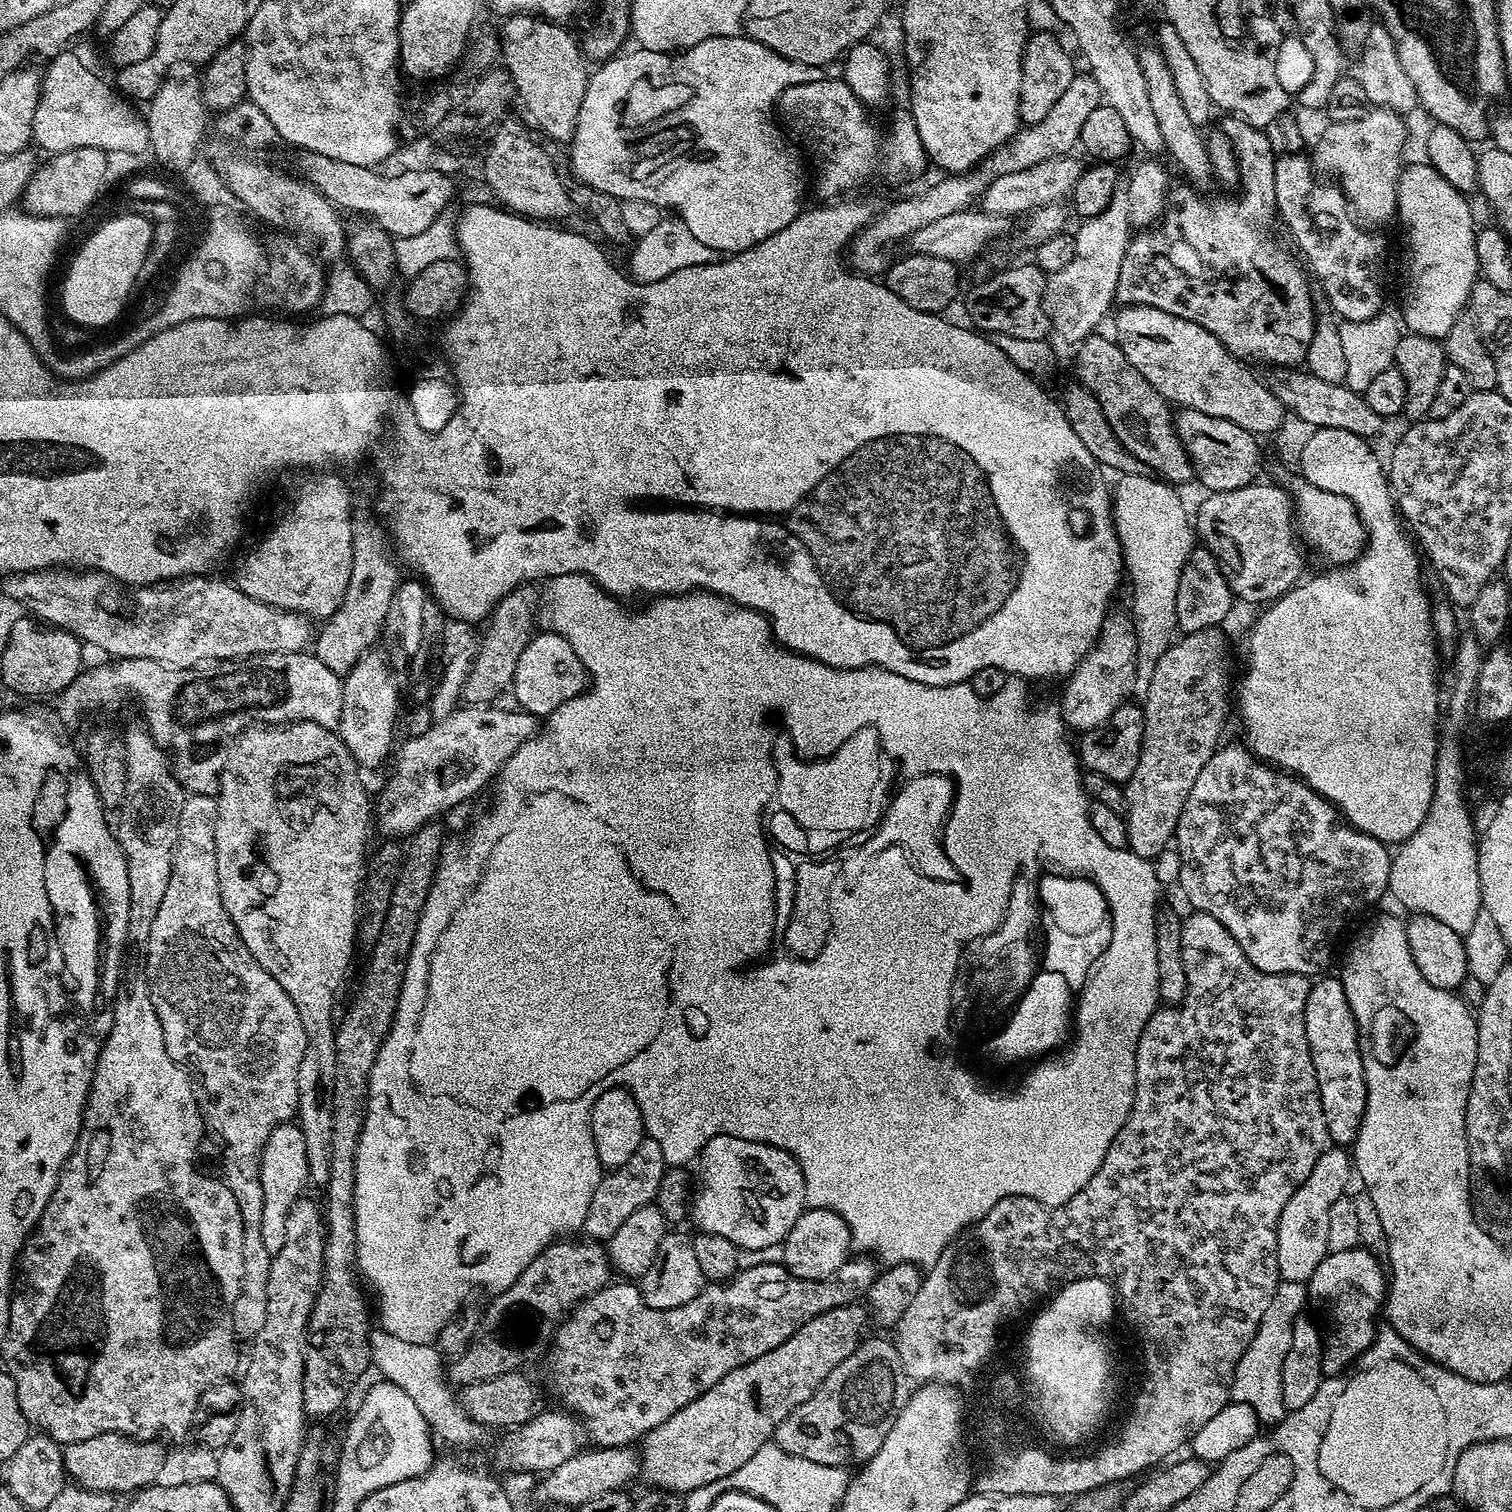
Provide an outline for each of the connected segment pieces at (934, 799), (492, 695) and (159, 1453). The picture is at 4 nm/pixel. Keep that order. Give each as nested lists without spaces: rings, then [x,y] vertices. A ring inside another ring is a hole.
[[[936,776],[932,780],[920,780],[920,784],[904,788],[904,792],[900,792],[900,800],[892,804],[892,808],[896,808],[896,816],[900,816],[900,820],[896,820],[896,828],[888,828],[888,824],[883,824],[880,828],[880,836],[892,836],[892,840],[908,844],[908,852],[916,856],[921,874],[934,880],[952,880],[958,874],[942,843],[948,813],[952,811],[953,795],[954,784],[949,777]],[[896,832],[900,832],[900,836],[896,836]]]
[[[521,586],[515,588],[510,594],[503,596],[496,604],[495,609],[488,623],[488,630],[484,634],[484,641],[480,644],[480,649],[474,652],[472,659],[472,669],[469,671],[469,677],[466,678],[466,684],[463,692],[463,703],[468,706],[488,706],[499,698],[503,692],[507,693],[512,687],[512,679],[515,670],[518,667],[518,658],[521,657],[523,650],[532,640],[534,628],[534,601],[537,599],[537,589],[532,586]]]
[[[120,1432],[98,1434],[86,1442],[70,1444],[64,1448],[64,1471],[71,1479],[72,1476],[76,1479],[73,1481],[79,1487],[89,1488],[91,1492],[135,1494],[161,1479],[160,1471],[168,1456],[160,1443],[159,1439],[136,1440]]]

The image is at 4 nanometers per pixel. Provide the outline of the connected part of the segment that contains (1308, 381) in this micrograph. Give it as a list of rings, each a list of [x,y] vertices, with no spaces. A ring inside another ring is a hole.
[[[1284,370],[1273,385],[1273,392],[1285,409],[1292,415],[1298,416],[1302,421],[1310,424],[1312,428],[1332,428],[1350,430],[1352,434],[1370,440],[1384,424],[1383,417],[1374,413],[1361,393],[1353,391],[1346,384],[1337,385],[1328,383],[1314,377],[1309,372],[1301,370]]]

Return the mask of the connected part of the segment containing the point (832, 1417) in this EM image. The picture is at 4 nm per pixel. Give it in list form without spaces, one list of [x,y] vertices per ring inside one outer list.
[[[891,1339],[867,1340],[857,1344],[850,1358],[838,1362],[826,1382],[776,1428],[774,1443],[786,1454],[843,1469],[848,1464],[862,1466],[878,1454],[882,1442],[886,1442],[886,1434],[890,1434],[898,1414],[906,1406],[910,1377]]]

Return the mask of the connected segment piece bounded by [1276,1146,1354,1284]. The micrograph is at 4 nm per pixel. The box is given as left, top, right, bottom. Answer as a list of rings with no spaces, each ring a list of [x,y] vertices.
[[[1329,1146],[1324,1149],[1318,1162],[1314,1164],[1310,1178],[1306,1178],[1306,1182],[1302,1182],[1302,1186],[1298,1186],[1298,1190],[1294,1190],[1290,1202],[1286,1202],[1285,1208],[1282,1209],[1282,1218],[1278,1218],[1278,1230],[1276,1231],[1278,1234],[1278,1270],[1281,1280],[1304,1284],[1312,1277],[1314,1270],[1318,1270],[1318,1266],[1329,1253],[1327,1239],[1329,1237],[1330,1208],[1334,1202],[1349,1191],[1347,1188],[1352,1176],[1354,1180],[1354,1161],[1351,1155],[1343,1147]]]

